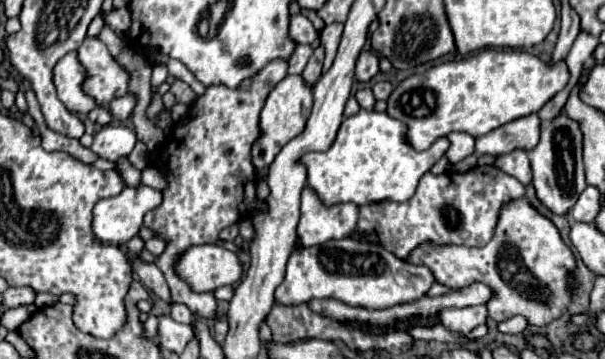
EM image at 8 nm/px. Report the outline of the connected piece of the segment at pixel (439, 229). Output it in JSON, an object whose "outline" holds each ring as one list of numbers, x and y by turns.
{"outline":[[477,165,465,173,447,171,433,175,427,171,409,201,379,201,361,205,355,231,359,239,377,243,399,259,407,259,415,247,427,241,435,245,483,247,493,237,501,205,523,195,525,187,495,165]]}

